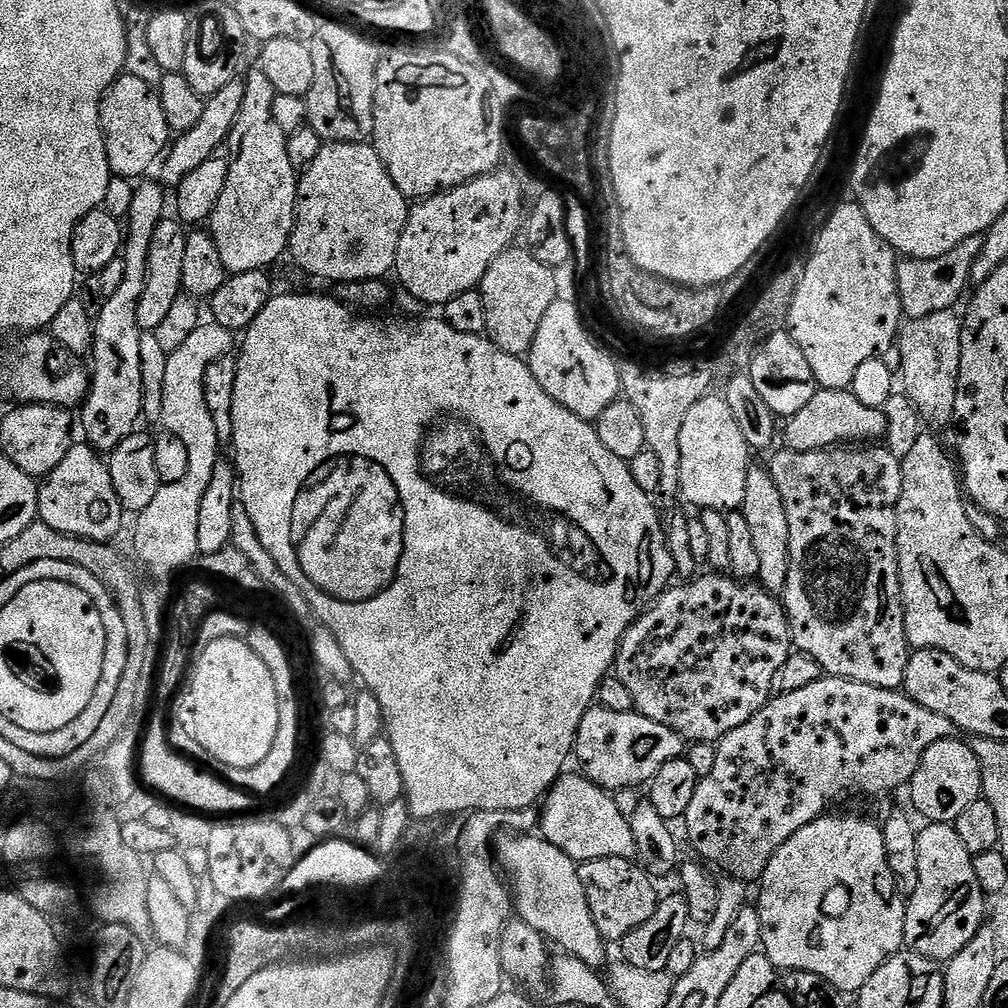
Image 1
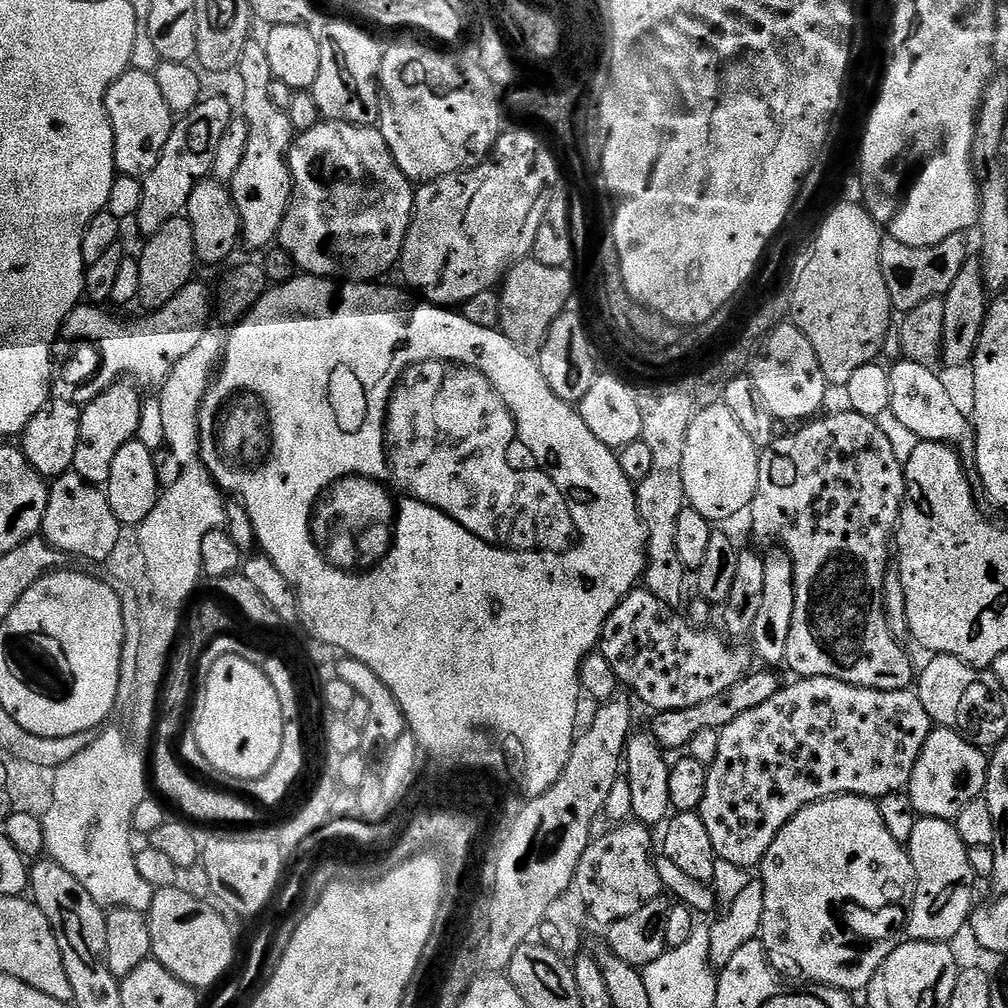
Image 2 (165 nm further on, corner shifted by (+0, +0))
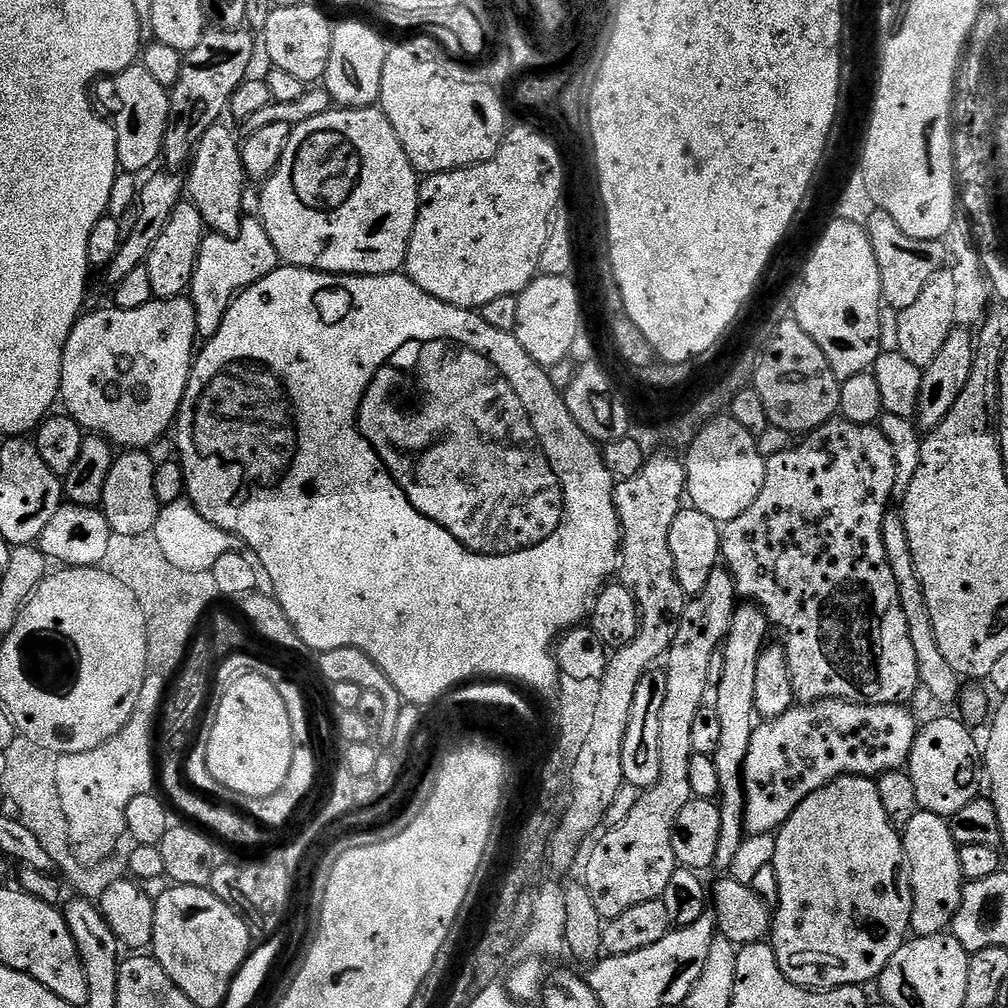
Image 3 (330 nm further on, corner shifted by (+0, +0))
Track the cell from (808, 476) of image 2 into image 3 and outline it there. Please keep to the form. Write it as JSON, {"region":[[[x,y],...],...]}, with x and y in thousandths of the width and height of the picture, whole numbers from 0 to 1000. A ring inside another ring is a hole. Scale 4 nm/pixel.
{"region":[[[826,415],[820,421],[801,430],[791,444],[770,448],[760,456],[760,478],[756,490],[748,494],[748,502],[724,519],[717,521],[714,530],[714,550],[722,568],[730,578],[731,592],[752,599],[762,610],[762,618],[774,626],[773,638],[778,644],[784,665],[784,677],[795,698],[810,694],[840,694],[850,698],[897,698],[908,691],[914,682],[911,669],[911,653],[907,653],[907,641],[903,638],[903,621],[899,609],[895,609],[895,597],[891,593],[891,581],[887,577],[887,565],[879,554],[879,542],[875,538],[877,513],[882,511],[884,487],[888,478],[887,443],[876,433],[872,424],[863,421],[848,421],[836,415]]]}

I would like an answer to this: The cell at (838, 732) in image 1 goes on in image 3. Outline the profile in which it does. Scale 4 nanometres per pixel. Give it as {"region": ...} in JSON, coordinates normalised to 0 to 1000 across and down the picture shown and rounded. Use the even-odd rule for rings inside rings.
{"region":[[[840,694],[791,697],[771,714],[751,717],[738,757],[738,824],[747,829],[769,826],[804,788],[833,770],[872,772],[900,759],[911,725],[910,707],[897,698],[850,698]]]}

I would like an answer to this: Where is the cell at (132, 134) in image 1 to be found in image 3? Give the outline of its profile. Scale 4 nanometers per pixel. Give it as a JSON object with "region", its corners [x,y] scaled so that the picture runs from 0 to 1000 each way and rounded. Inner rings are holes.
{"region":[[[132,65],[96,79],[93,99],[115,134],[118,170],[123,173],[146,172],[146,167],[160,158],[163,149],[163,134],[171,104],[168,88],[157,85],[142,65]]]}

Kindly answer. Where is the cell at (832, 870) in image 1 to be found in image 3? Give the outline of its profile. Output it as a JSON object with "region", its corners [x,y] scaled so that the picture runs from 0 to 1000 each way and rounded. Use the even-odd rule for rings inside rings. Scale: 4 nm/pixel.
{"region":[[[833,770],[824,774],[815,784],[804,788],[784,808],[784,812],[769,826],[770,838],[766,862],[772,871],[772,891],[768,894],[768,908],[764,922],[764,936],[776,966],[786,976],[803,982],[820,982],[823,980],[839,980],[842,978],[860,977],[860,972],[868,973],[873,964],[887,950],[887,946],[902,932],[905,919],[905,874],[899,864],[897,852],[897,835],[894,826],[879,812],[879,804],[875,800],[875,792],[871,792],[871,777],[859,770]]]}

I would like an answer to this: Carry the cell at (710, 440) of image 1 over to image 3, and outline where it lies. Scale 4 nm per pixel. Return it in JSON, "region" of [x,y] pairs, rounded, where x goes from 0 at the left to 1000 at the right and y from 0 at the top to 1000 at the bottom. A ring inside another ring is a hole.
{"region":[[[713,415],[701,421],[681,445],[681,492],[686,503],[704,510],[715,522],[744,506],[760,478],[760,452],[750,440],[753,440],[751,434],[725,415]]]}

